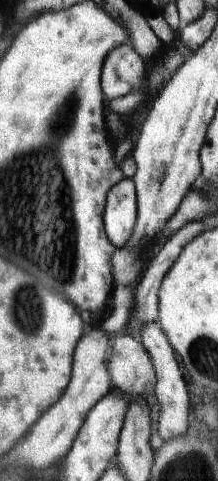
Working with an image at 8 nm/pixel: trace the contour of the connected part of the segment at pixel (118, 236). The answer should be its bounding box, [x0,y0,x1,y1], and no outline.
[104,178,138,249]

